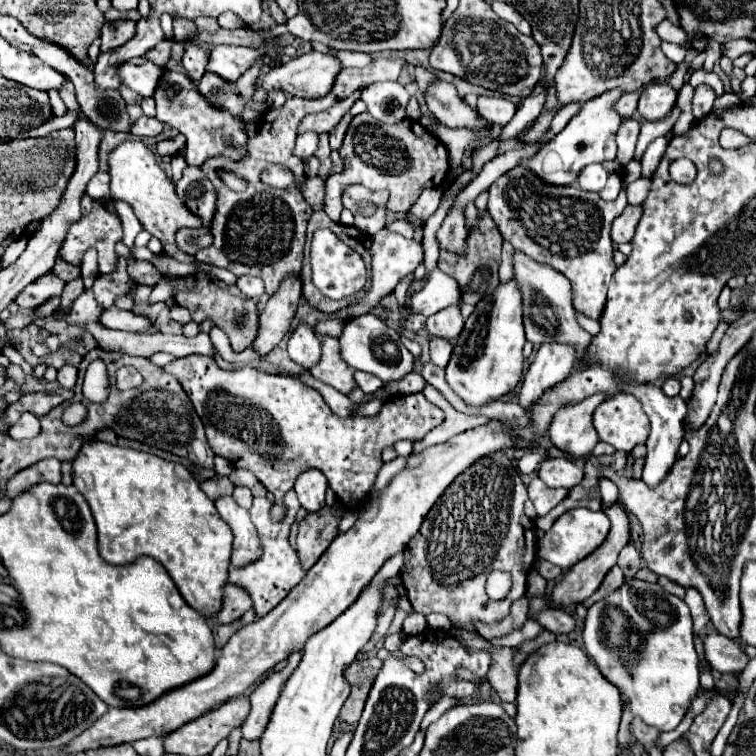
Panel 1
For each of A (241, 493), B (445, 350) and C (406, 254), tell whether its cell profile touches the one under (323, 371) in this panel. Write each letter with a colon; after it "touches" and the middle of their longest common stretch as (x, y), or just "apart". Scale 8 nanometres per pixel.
A: apart
B: apart
C: touches (329, 334)

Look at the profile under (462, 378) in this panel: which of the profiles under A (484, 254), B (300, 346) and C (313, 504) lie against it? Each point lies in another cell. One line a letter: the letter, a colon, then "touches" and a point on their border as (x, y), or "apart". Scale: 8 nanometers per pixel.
A: touches (486, 295)
B: apart
C: apart

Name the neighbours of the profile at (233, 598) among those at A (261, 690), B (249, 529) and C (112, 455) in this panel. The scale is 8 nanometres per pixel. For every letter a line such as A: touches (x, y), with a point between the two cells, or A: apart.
A: apart
B: apart
C: touches (221, 600)

